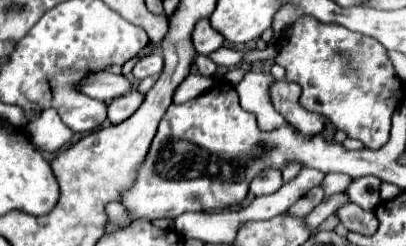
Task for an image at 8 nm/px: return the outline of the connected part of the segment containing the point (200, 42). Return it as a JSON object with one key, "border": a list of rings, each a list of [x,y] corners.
{"border":[[[200,20],[192,32],[192,40],[194,40],[194,50],[198,54],[212,54],[214,50],[222,48],[224,38],[220,38],[220,34],[216,34],[216,30],[212,30],[208,20]]]}

